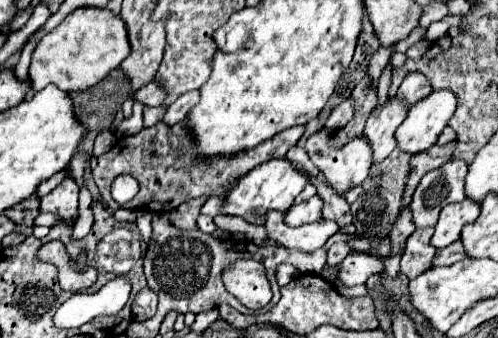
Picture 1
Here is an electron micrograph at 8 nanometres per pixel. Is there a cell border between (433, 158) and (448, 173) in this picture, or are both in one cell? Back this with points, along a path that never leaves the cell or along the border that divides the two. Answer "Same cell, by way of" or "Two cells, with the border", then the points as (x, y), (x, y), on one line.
Two cells, with the border (409, 204), (421, 178), (427, 172), (439, 169), (443, 164), (454, 159)

